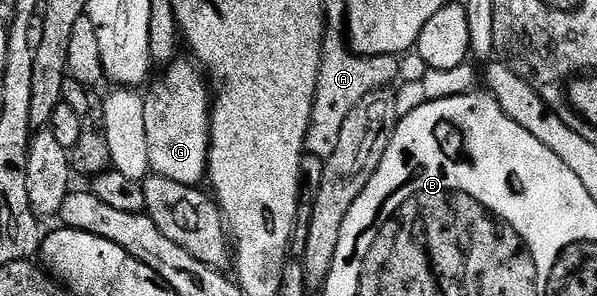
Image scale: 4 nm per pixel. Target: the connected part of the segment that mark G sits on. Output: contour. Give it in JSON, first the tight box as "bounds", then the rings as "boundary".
{"bounds":[144,60,212,187],"boundary":[[[185,60],[171,61],[161,70],[162,78],[149,86],[150,94],[147,92],[144,97],[144,131],[148,131],[151,170],[164,179],[198,187],[208,177],[212,93],[199,66],[193,60]]]}

